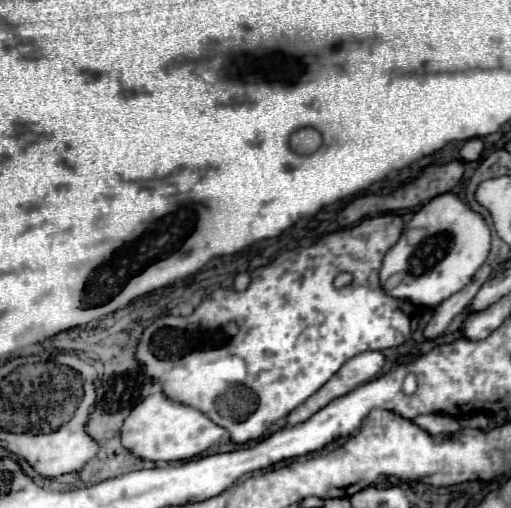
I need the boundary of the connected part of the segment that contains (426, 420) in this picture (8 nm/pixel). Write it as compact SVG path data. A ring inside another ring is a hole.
M428 414L428 416L416 416L414 424L418 424L422 430L426 430L432 436L438 434L456 434L461 428L459 423L448 414Z

